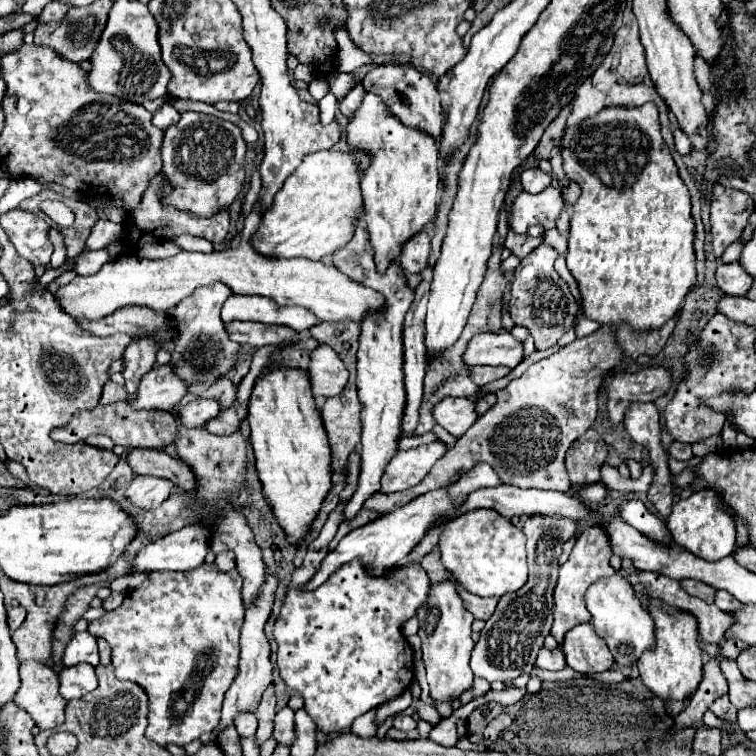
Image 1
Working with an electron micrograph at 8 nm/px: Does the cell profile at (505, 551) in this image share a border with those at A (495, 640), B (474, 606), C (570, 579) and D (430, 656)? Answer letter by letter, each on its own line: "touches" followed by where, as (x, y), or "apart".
A: touches (526, 564)
B: touches (477, 594)
C: apart
D: touches (455, 580)

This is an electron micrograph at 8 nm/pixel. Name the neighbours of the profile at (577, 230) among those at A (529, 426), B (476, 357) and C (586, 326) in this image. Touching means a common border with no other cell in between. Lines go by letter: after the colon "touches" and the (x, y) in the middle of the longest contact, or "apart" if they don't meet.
A: touches (610, 325)
B: apart
C: touches (591, 319)

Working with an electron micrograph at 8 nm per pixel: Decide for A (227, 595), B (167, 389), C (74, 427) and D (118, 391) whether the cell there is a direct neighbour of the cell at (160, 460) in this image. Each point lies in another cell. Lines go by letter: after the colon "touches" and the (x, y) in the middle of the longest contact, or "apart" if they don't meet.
A: apart
B: apart
C: touches (146, 449)
D: apart

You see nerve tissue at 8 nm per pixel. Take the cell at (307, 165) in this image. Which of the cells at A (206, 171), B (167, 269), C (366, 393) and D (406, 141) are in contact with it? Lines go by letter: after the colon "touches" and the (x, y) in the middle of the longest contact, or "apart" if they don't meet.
A: apart
B: touches (277, 257)
C: touches (348, 242)
D: touches (360, 178)

